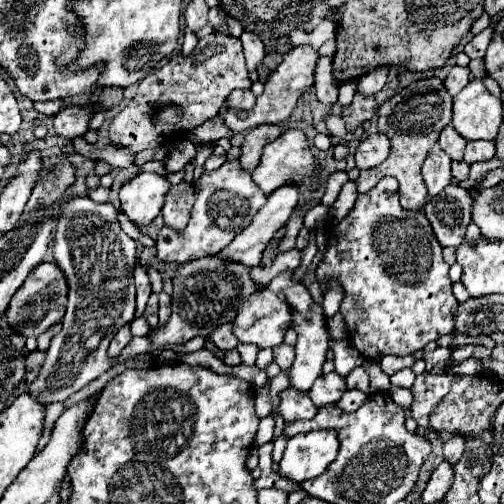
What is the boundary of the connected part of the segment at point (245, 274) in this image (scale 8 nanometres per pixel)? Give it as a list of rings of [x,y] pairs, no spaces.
[[[214,255],[180,265],[180,275],[172,279],[172,283],[172,317],[166,327],[160,327],[148,335],[156,345],[182,345],[194,337],[210,337],[218,323],[230,323],[236,317],[236,307],[240,307],[240,303],[258,289],[250,279],[248,267],[238,263],[220,263]]]

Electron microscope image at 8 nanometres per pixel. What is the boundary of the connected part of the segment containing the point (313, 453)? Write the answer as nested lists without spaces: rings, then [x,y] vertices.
[[[310,431],[288,439],[280,461],[280,475],[292,483],[304,483],[326,471],[338,455],[338,439],[334,431]]]

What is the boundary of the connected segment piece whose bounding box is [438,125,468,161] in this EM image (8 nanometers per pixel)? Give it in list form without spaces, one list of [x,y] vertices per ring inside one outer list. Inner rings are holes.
[[[448,125],[448,127],[442,129],[438,143],[444,147],[444,151],[446,151],[454,161],[462,161],[462,157],[464,157],[464,147],[466,147],[468,141],[466,141],[462,135],[458,135],[452,125]]]

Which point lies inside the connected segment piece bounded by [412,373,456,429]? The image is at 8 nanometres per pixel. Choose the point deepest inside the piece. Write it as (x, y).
(427, 391)

